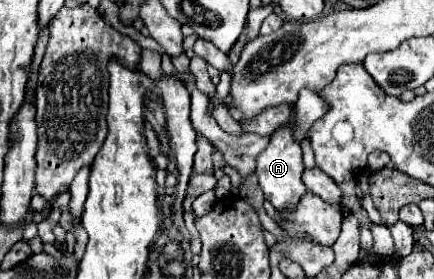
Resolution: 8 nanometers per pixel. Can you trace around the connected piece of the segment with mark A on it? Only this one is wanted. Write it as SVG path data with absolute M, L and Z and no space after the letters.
M280 126L278 130L274 130L274 134L270 134L270 142L266 150L262 150L256 158L256 176L258 176L260 188L264 190L266 200L270 200L276 210L282 210L282 208L290 210L306 192L302 184L302 168L304 164L302 164L300 142L294 140L290 126Z

